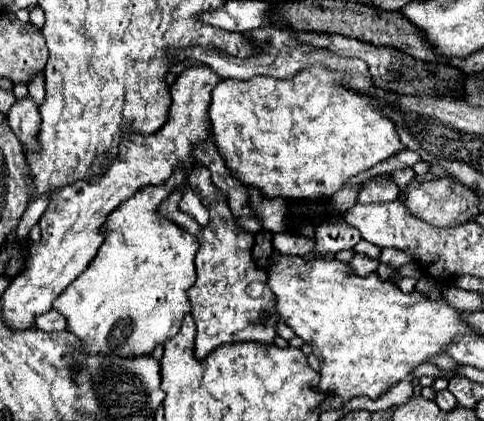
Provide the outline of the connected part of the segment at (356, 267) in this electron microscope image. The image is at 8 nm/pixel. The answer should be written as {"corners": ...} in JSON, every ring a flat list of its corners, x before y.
{"corners":[[357,253,357,255,353,255,353,259,351,259,347,265,349,265,349,269,351,269,353,275,363,277,363,275,373,273,373,271,377,269,379,261,373,261,373,259,369,259,367,255,359,255,359,253]]}

